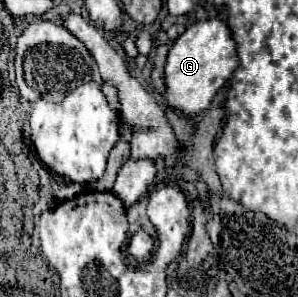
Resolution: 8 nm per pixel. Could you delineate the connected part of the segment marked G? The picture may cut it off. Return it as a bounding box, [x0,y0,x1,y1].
[164,17,238,117]

